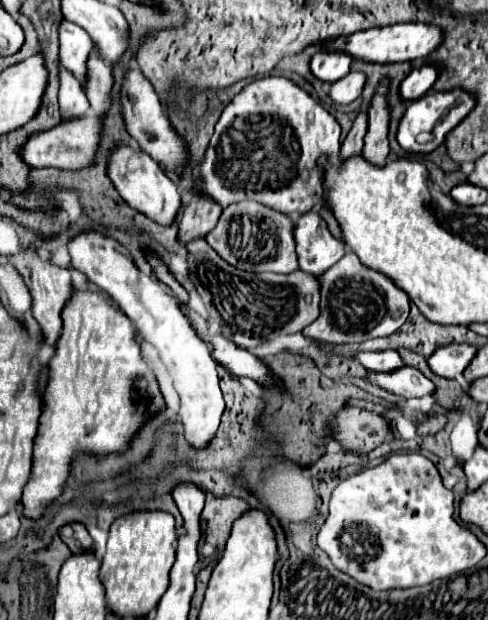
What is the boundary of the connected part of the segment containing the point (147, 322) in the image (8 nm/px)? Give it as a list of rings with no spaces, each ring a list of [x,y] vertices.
[[[82,233],[76,235],[70,243],[72,265],[88,275],[92,283],[96,283],[102,291],[106,291],[124,315],[134,323],[138,333],[158,347],[162,361],[168,365],[168,371],[174,379],[174,389],[180,395],[180,417],[184,423],[184,437],[196,445],[204,447],[208,443],[220,423],[220,415],[224,411],[222,391],[218,387],[216,361],[210,353],[210,347],[192,331],[192,323],[180,311],[176,299],[152,277],[144,275],[132,261],[132,255],[118,241],[104,237],[100,233]]]

